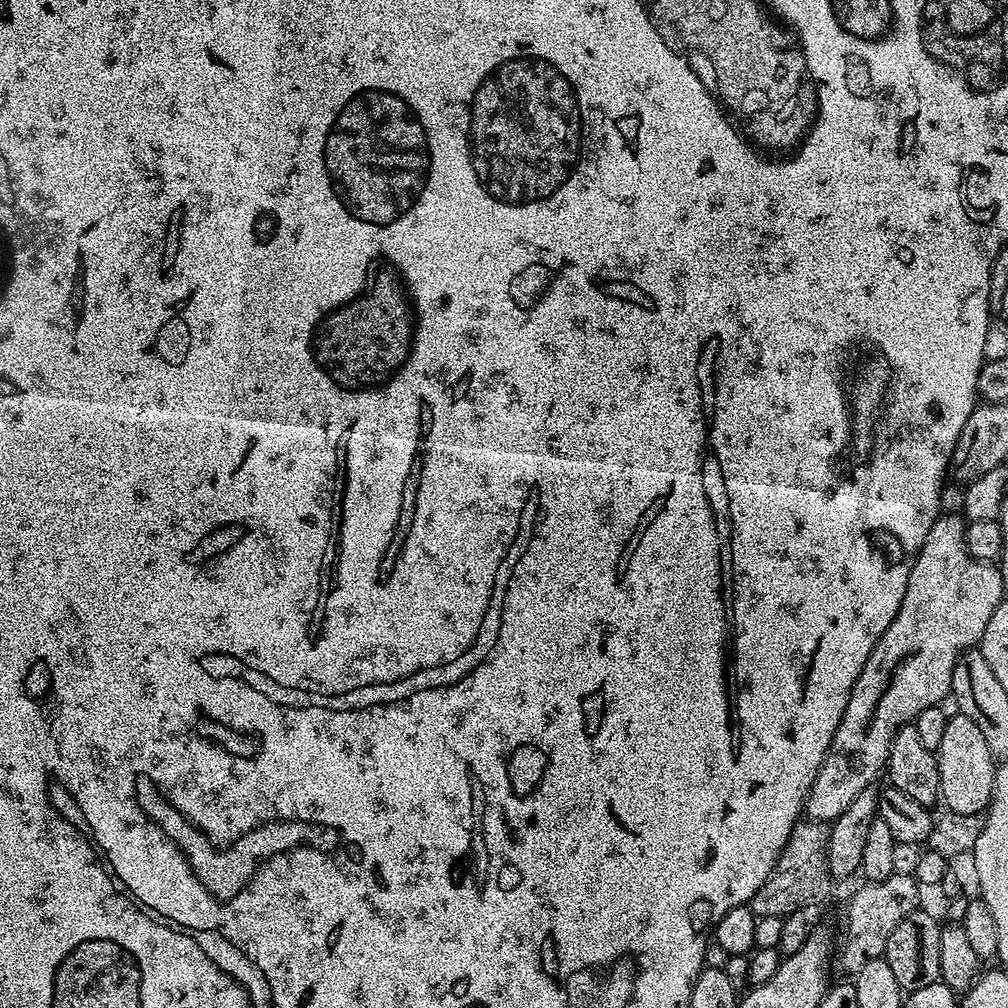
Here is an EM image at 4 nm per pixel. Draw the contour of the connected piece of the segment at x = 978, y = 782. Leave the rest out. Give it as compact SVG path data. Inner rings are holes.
M959 714L949 715L946 731L942 733L942 742L935 748L938 762L938 782L940 783L940 800L943 807L954 814L981 815L992 802L994 778L998 762L986 746L986 737L977 724L970 718Z

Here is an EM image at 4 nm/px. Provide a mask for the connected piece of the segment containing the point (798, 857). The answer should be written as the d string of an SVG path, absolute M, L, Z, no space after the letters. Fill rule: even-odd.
M807 818L794 825L774 870L750 902L752 913L756 917L783 918L792 912L812 910L815 904L822 903L831 894L834 881L828 869L828 830L827 823Z

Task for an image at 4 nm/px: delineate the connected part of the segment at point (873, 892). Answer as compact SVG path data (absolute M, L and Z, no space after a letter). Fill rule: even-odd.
M903 870L893 872L890 878L885 880L874 880L871 882L861 883L861 888L853 894L848 900L848 905L844 908L844 937L838 940L838 964L848 971L848 974L854 974L858 970L862 970L862 966L866 966L866 962L881 959L886 950L886 942L890 938L890 934L894 934L898 922L902 922L902 918L906 918L911 912L917 911L920 900L921 885L917 884L915 875L908 876Z

